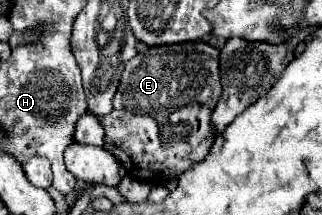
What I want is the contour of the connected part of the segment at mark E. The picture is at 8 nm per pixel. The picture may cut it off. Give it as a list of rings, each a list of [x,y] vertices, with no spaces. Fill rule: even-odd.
[[[208,41],[170,47],[148,47],[126,63],[114,111],[100,117],[106,131],[104,147],[138,179],[164,183],[178,179],[192,163],[202,161],[214,139],[210,115],[220,99],[220,49]]]

